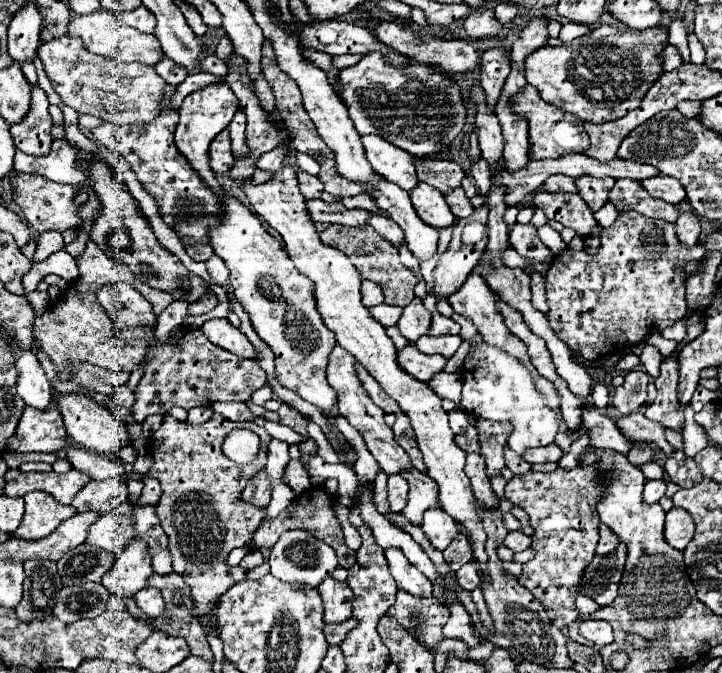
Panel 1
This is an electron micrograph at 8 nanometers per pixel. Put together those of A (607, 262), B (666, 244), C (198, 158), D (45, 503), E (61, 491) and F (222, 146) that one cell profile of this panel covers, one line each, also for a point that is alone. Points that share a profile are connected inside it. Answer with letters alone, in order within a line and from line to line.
A B
C
D
E
F

